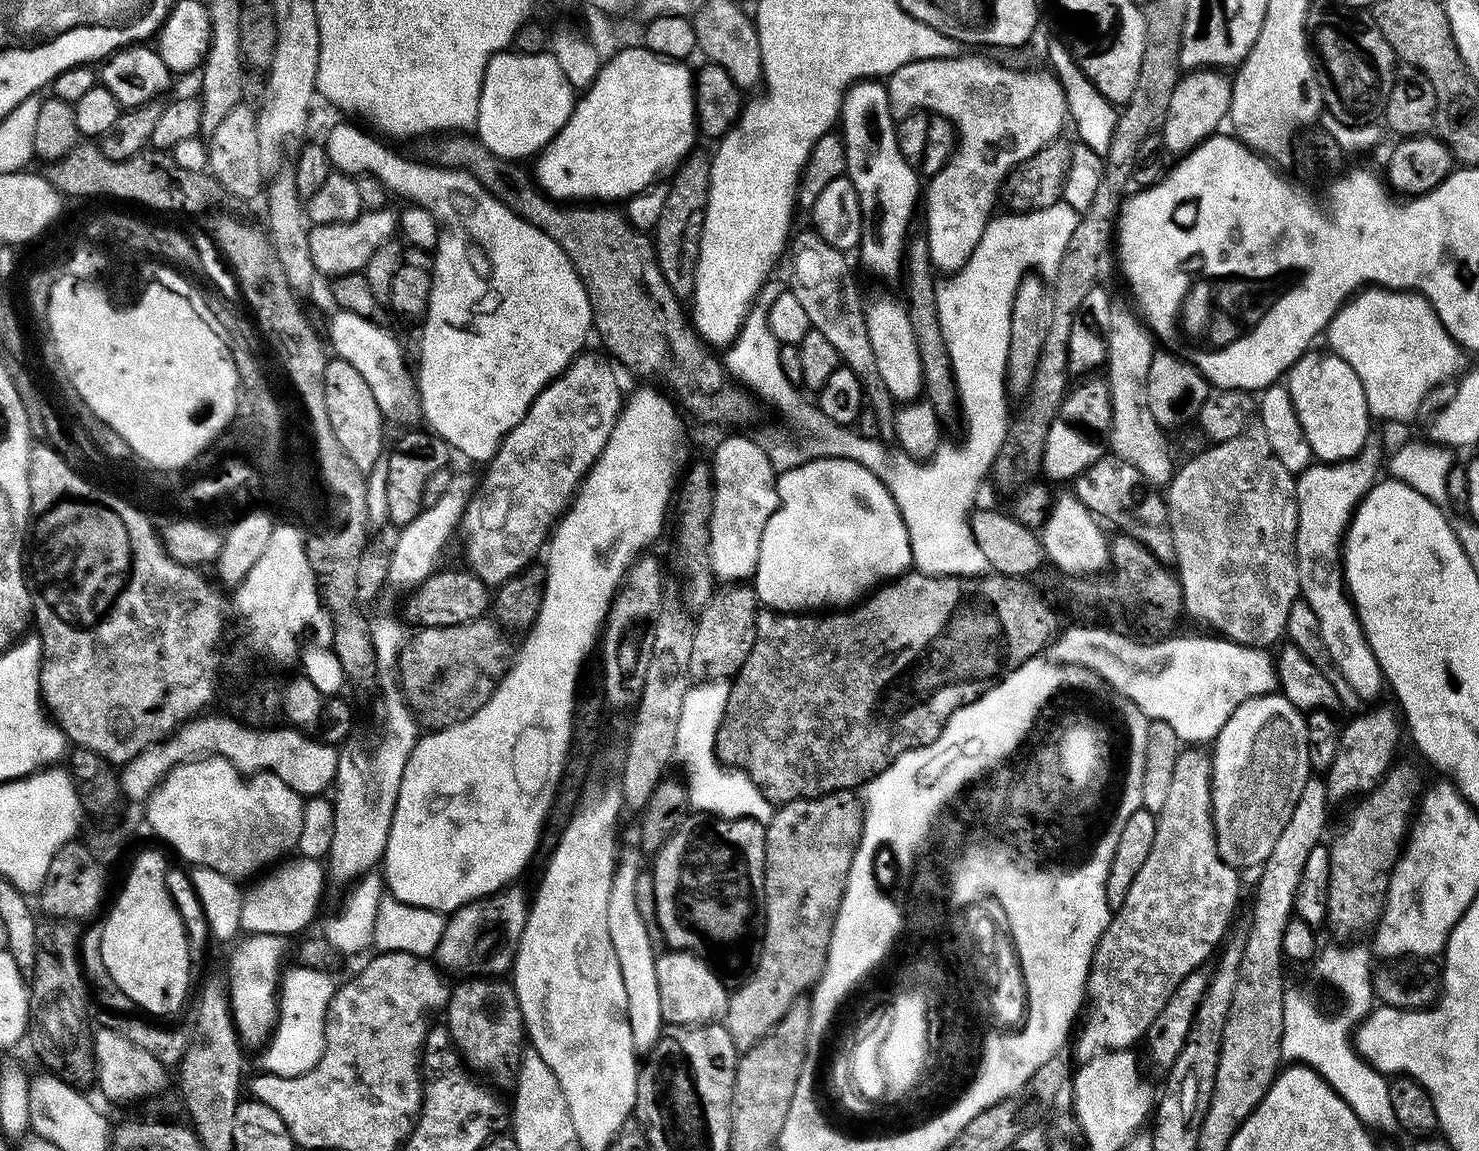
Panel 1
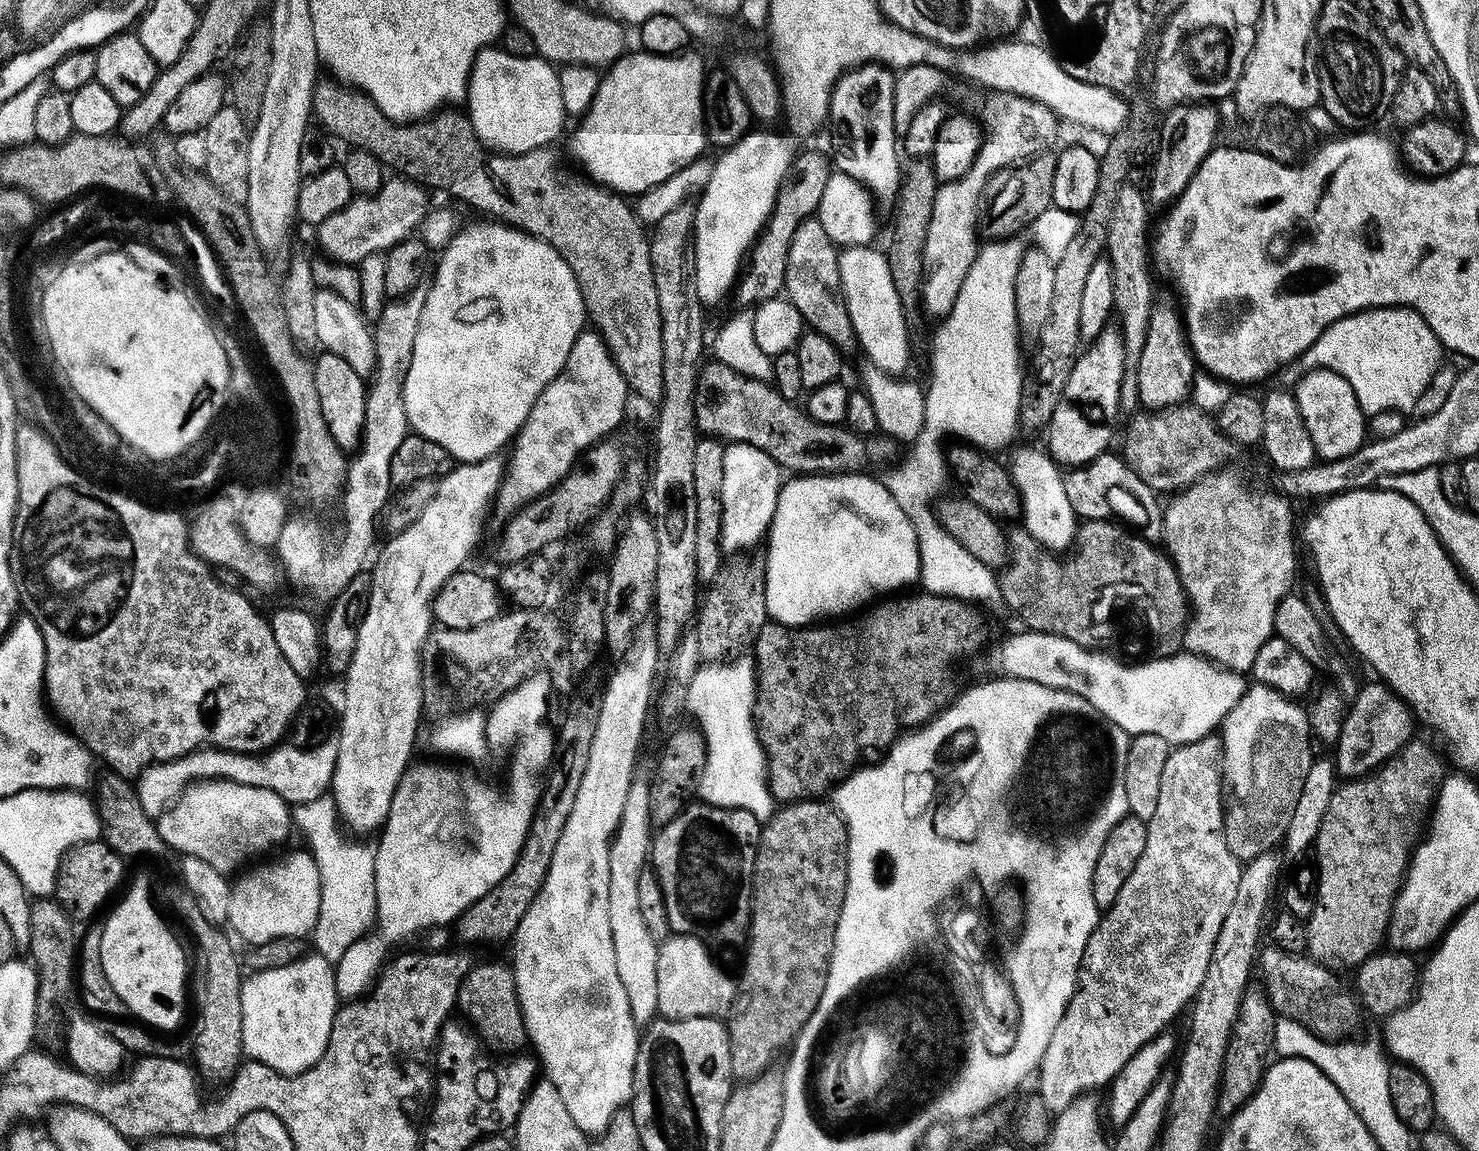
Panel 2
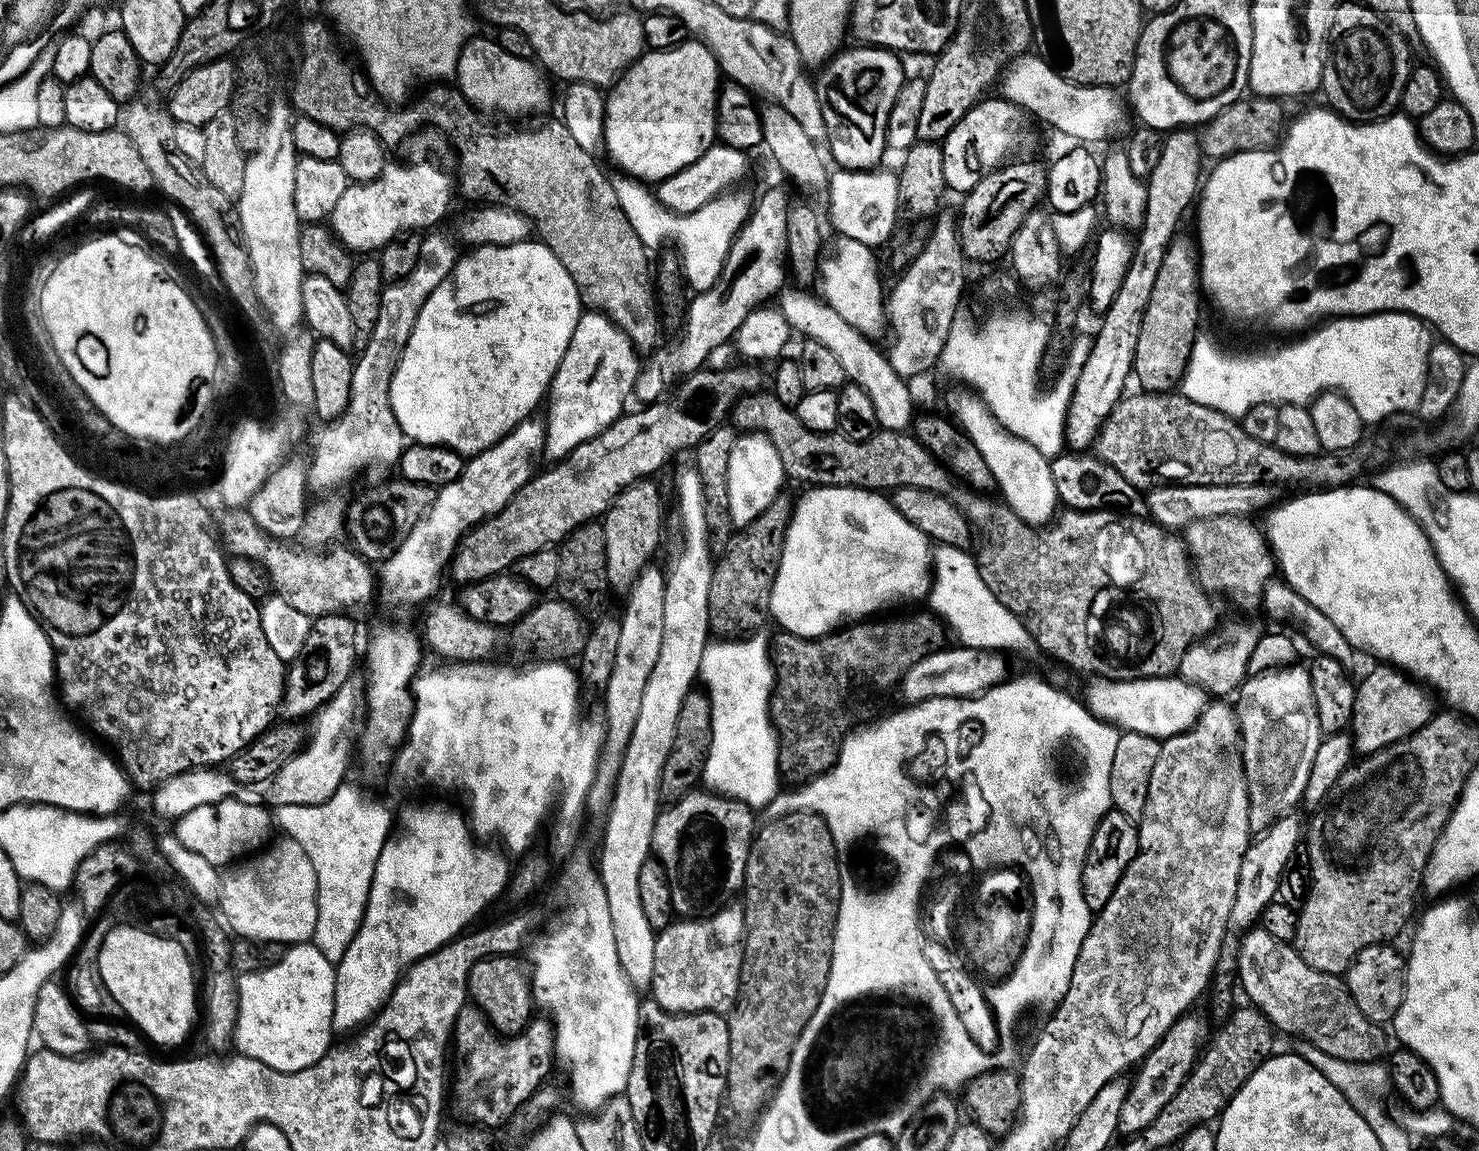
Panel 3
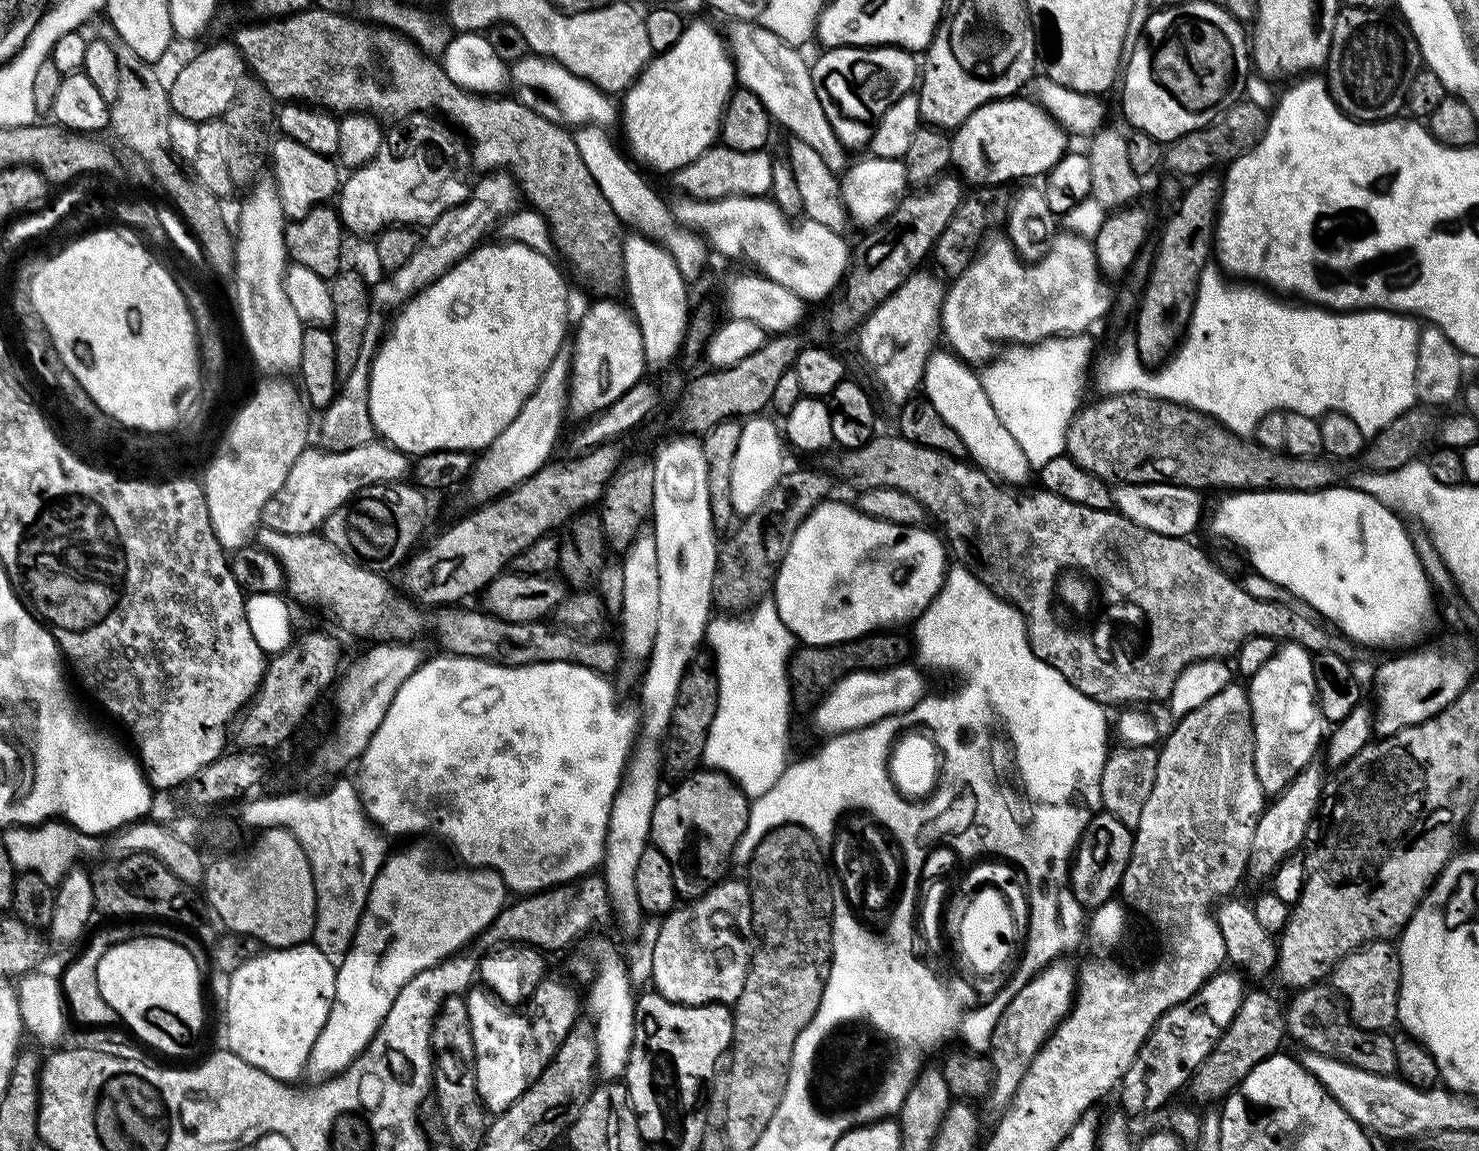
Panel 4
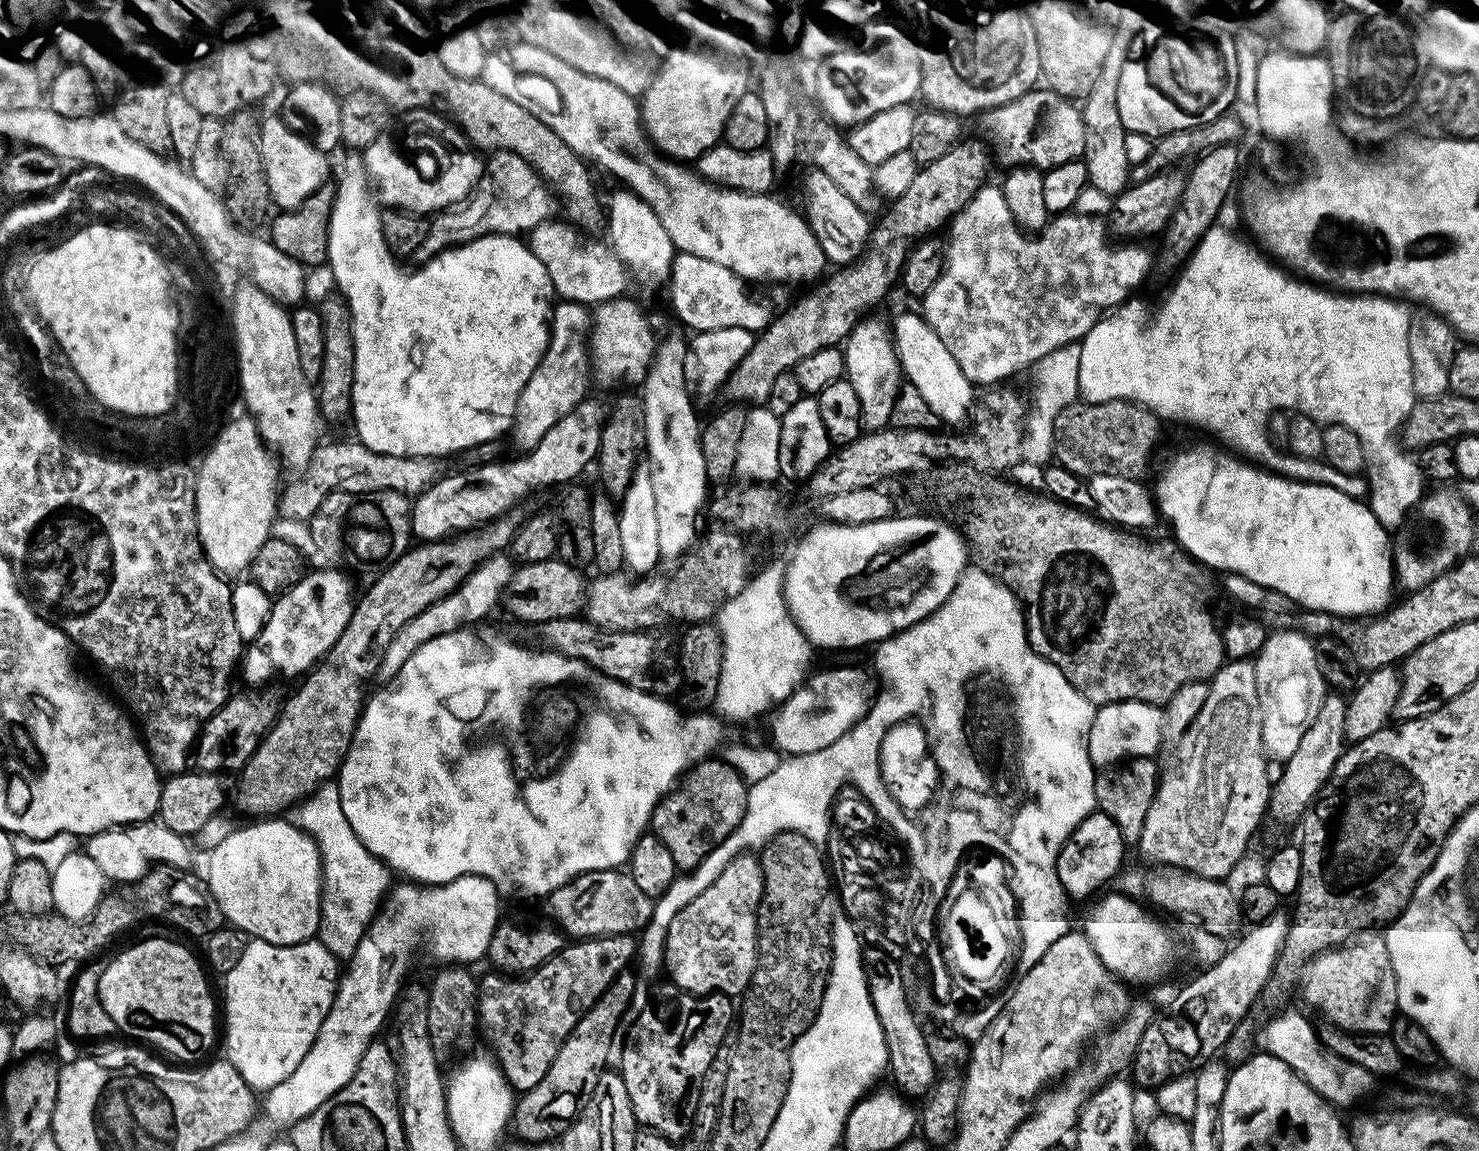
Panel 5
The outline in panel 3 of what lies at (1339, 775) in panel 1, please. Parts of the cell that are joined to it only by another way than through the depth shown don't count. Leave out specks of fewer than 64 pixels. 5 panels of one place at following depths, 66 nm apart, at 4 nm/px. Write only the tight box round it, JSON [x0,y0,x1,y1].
[1350,662,1434,757]

